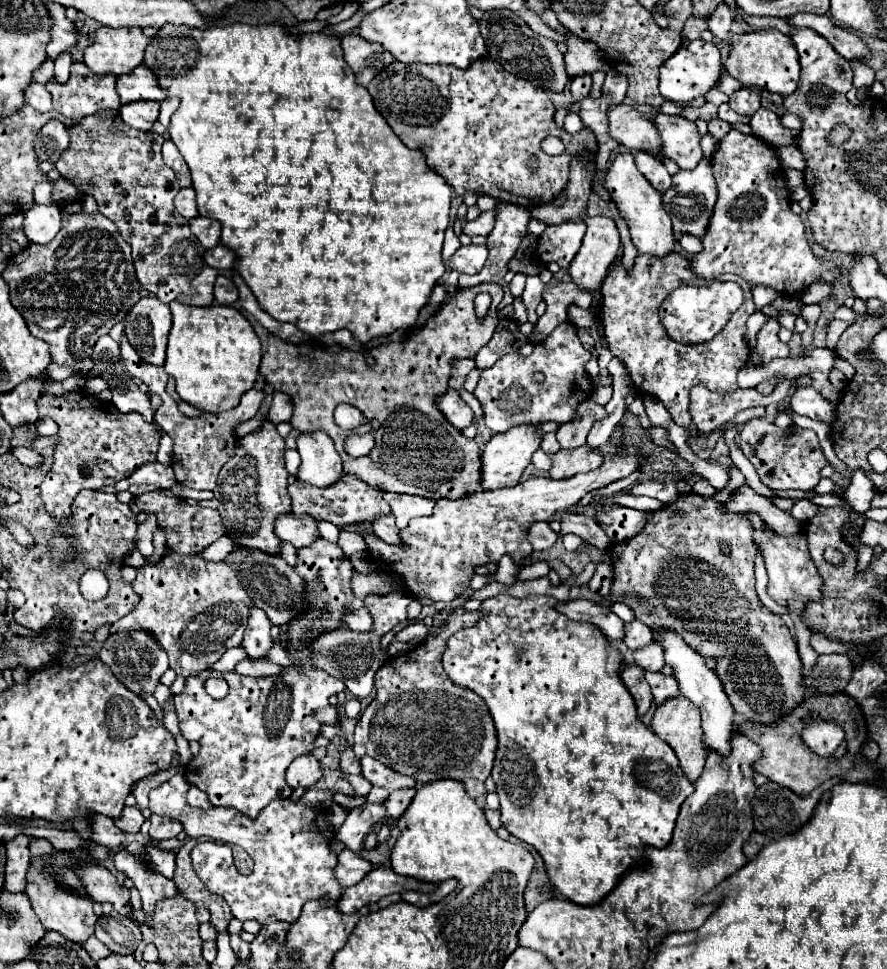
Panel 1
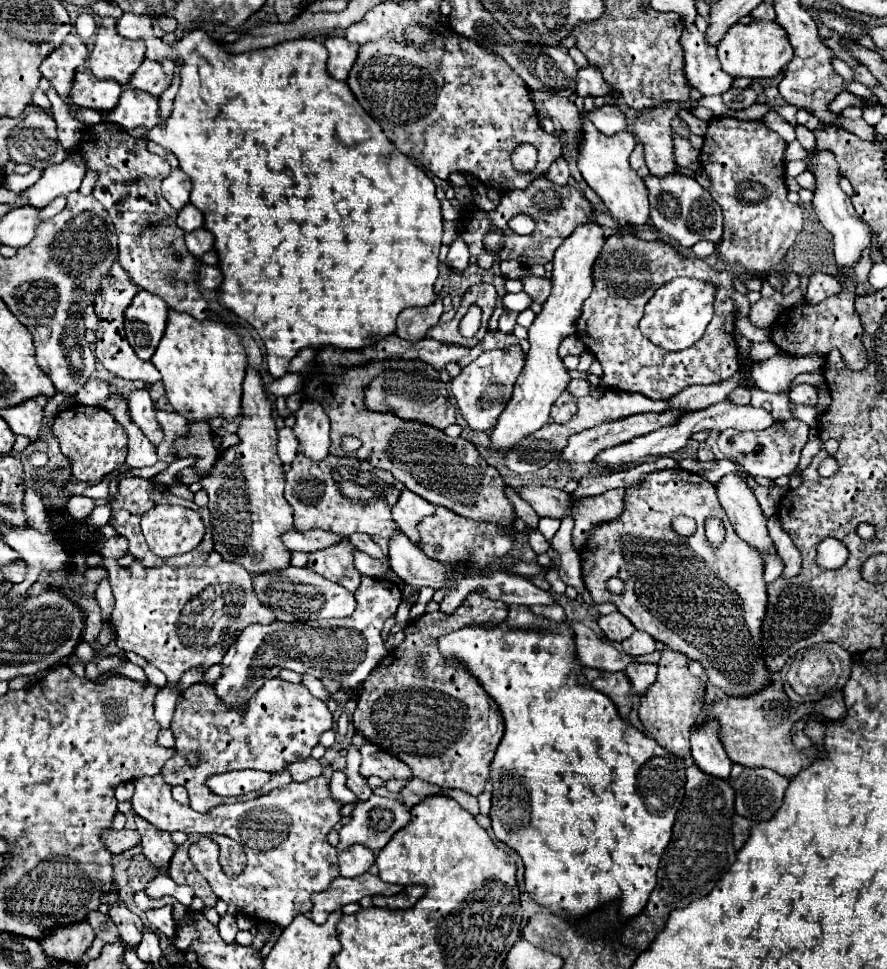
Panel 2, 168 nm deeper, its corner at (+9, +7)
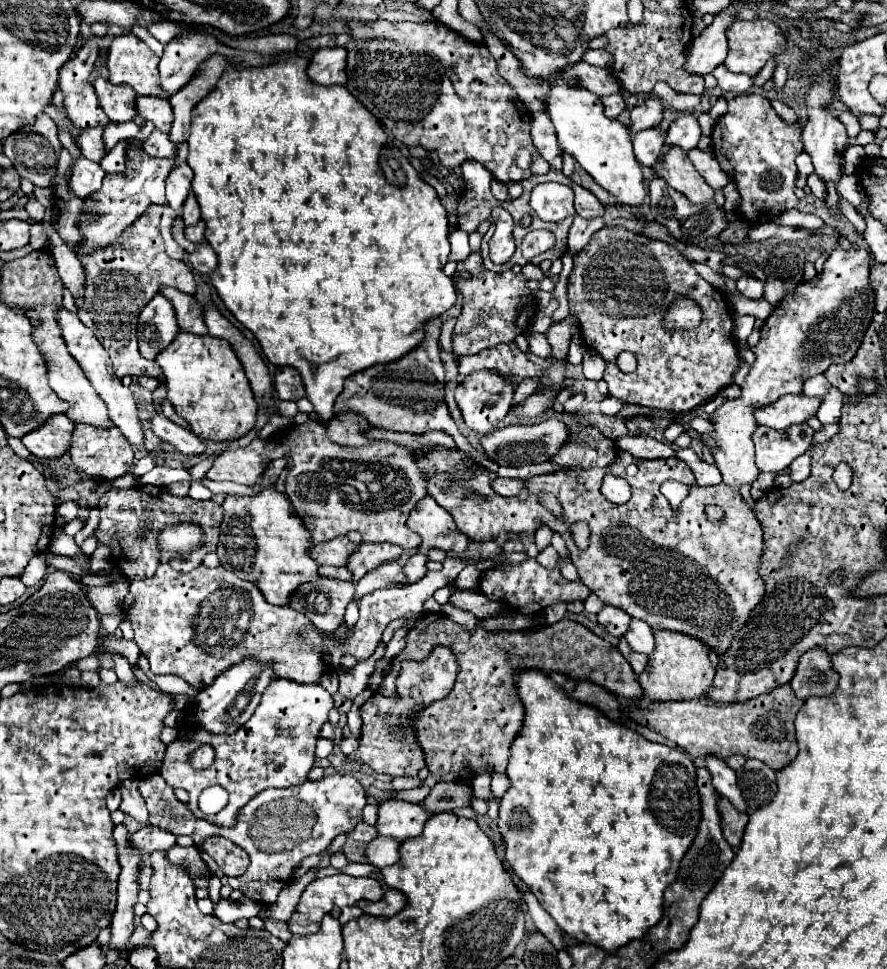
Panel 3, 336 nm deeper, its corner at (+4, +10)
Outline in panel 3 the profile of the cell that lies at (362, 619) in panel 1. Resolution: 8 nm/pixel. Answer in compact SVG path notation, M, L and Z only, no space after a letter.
M319 577L317 581L305 583L293 593L289 607L301 609L323 633L333 633L341 627L345 607L353 599L355 585L339 579Z

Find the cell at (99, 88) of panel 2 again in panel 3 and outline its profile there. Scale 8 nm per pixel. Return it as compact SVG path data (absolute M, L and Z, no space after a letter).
M99 77L93 83L93 87L95 87L95 93L99 97L99 103L105 115L111 121L123 123L123 121L131 121L137 115L137 109L135 109L137 93L133 93L129 85L113 85L107 79Z

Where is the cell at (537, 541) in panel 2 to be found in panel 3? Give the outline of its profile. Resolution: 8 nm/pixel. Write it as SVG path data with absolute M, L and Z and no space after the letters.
M547 547L545 551L541 551L541 553L537 555L537 561L539 561L543 567L547 567L547 569L555 569L555 567L557 567L557 561L559 561L559 555L557 555L557 551L555 551L553 547Z

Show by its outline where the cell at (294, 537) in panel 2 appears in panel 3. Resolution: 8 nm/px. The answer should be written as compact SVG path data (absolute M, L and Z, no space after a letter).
M339 537L337 541L327 541L327 545L315 545L313 557L317 557L317 563L321 563L321 565L343 567L343 565L347 565L349 557L355 551L357 551L355 543L351 543L347 537Z

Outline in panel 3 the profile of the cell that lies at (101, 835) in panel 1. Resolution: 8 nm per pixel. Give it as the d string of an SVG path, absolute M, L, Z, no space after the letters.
M145 825L141 831L131 835L131 849L139 853L153 853L153 851L165 851L169 845L175 845L175 835L155 827L155 825Z

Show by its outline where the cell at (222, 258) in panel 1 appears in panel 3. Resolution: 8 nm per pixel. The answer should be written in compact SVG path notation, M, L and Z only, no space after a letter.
M199 221L197 225L185 227L185 237L187 237L191 243L203 243L203 241L205 241L203 233L205 233L205 223L203 223L203 221Z

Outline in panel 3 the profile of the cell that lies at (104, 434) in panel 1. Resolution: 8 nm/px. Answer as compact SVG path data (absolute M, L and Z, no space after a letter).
M77 425L73 431L73 447L71 447L69 455L73 459L73 465L93 479L113 481L121 475L127 475L133 467L133 449L117 427L93 429L91 425Z

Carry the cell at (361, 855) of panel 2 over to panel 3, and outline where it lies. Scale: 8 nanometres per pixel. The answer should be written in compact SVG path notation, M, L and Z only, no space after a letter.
M377 837L369 843L367 851L365 851L365 857L369 861L369 865L377 867L377 869L383 869L383 867L389 867L393 863L399 861L399 841L397 839L391 839L391 837Z

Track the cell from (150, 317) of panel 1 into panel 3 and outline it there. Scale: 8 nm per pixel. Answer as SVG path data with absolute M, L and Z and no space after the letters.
M163 295L153 297L153 301L139 315L137 339L141 355L145 359L155 359L165 347L171 345L177 333L179 325L173 305Z

